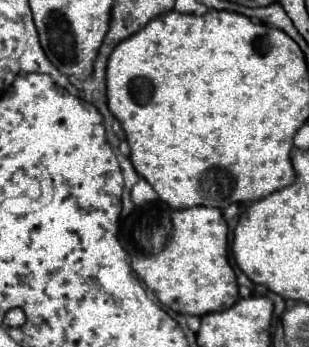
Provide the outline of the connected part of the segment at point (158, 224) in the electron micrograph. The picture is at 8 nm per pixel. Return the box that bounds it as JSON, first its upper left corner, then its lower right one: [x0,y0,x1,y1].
[120,200,240,316]

